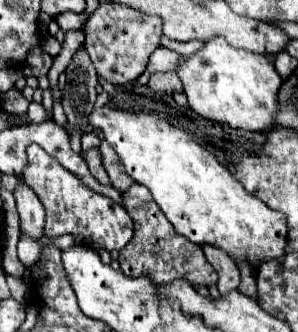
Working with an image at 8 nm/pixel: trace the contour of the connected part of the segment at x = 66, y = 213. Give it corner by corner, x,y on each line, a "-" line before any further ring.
30,144
26,152
28,164
24,168
24,180
46,208
46,236
74,234
80,244
86,244
94,250
122,250
130,242
132,218
122,206
90,190
76,174
66,170
54,156
46,154
38,144

